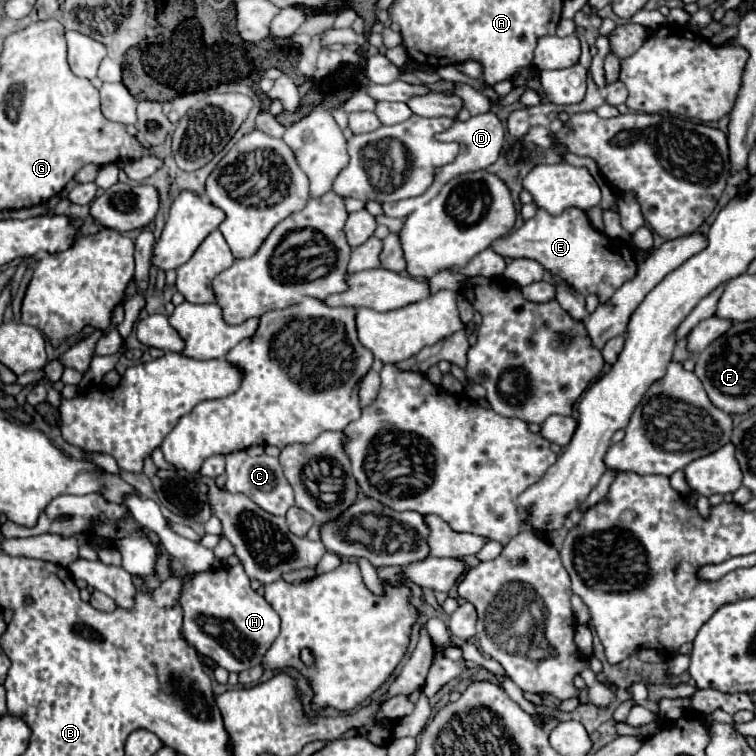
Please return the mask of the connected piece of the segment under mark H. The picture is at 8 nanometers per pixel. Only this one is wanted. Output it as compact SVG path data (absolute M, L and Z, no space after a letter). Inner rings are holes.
M242 564L196 574L196 578L186 582L180 604L184 608L184 638L200 654L212 658L228 672L242 672L262 664L264 654L280 632L278 614L258 592L250 588L250 578L246 576ZM222 622L224 626L220 626ZM226 622L228 644L224 644Z

